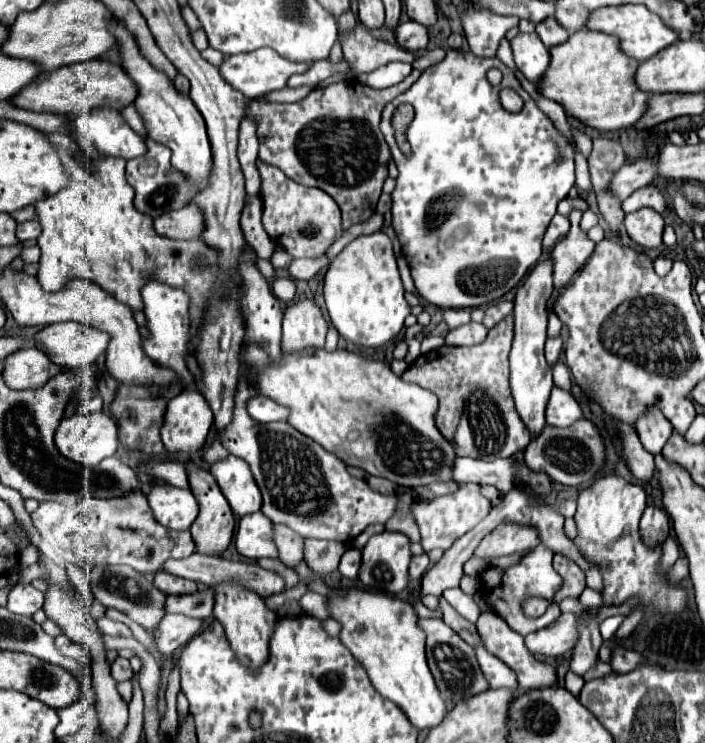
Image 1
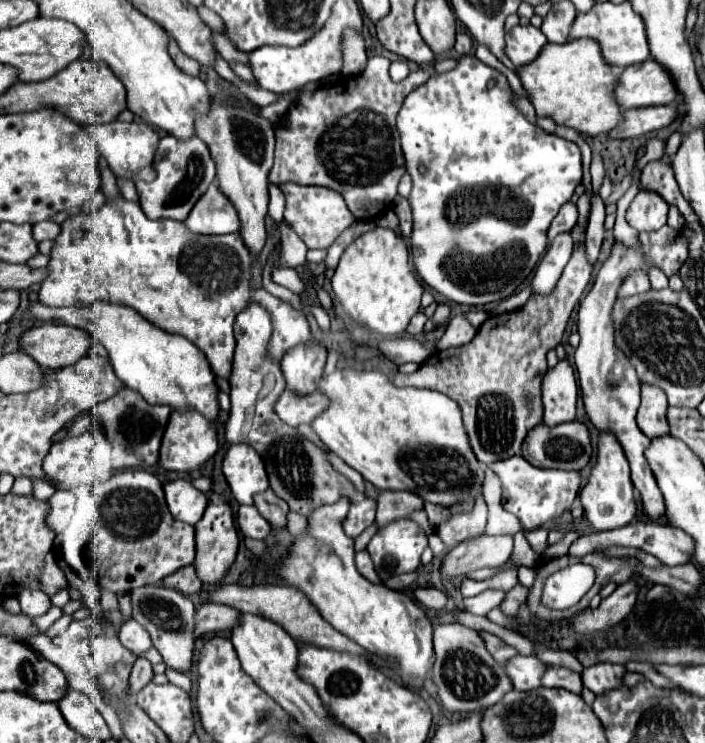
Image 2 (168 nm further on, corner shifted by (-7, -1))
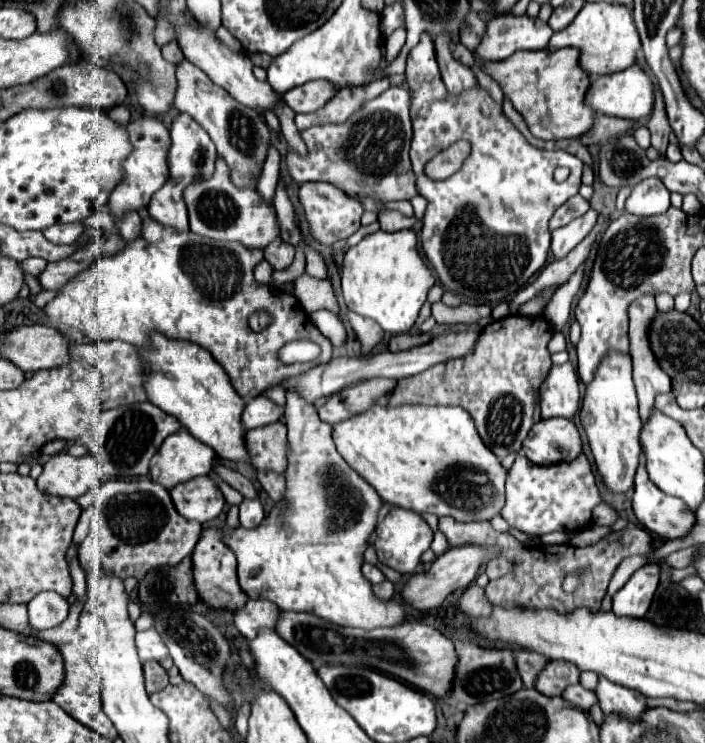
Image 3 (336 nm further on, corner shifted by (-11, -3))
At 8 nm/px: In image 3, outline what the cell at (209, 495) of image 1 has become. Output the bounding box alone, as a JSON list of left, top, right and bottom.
[191,529,247,609]

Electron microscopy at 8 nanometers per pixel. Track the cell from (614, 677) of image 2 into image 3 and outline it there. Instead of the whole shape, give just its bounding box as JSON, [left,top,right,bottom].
[595,677,647,721]

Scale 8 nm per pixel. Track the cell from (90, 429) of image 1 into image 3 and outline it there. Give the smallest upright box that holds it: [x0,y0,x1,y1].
[37,451,105,499]

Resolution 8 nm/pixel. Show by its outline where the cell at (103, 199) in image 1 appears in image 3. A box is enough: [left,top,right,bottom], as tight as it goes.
[45,217,333,399]

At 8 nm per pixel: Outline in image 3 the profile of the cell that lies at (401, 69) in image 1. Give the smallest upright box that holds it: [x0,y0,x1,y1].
[295,79,391,131]

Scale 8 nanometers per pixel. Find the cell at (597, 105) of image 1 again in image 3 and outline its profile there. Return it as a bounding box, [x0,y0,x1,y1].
[483,49,595,139]

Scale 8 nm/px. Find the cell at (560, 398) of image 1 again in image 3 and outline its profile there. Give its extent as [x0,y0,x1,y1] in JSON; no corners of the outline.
[541,365,579,419]

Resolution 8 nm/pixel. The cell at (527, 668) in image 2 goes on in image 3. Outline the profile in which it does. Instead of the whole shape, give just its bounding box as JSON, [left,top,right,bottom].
[535,661,579,695]

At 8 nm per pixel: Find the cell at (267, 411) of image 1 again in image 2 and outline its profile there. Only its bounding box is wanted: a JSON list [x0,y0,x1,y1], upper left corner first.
[275,391,327,427]

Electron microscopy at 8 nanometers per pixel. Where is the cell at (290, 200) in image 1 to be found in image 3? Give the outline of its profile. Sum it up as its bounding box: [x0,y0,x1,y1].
[299,183,363,245]

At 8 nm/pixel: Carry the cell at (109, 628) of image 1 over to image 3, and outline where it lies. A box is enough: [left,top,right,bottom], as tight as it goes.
[135,629,169,661]

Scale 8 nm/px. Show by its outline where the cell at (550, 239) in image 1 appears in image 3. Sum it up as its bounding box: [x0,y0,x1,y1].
[549,195,589,231]

